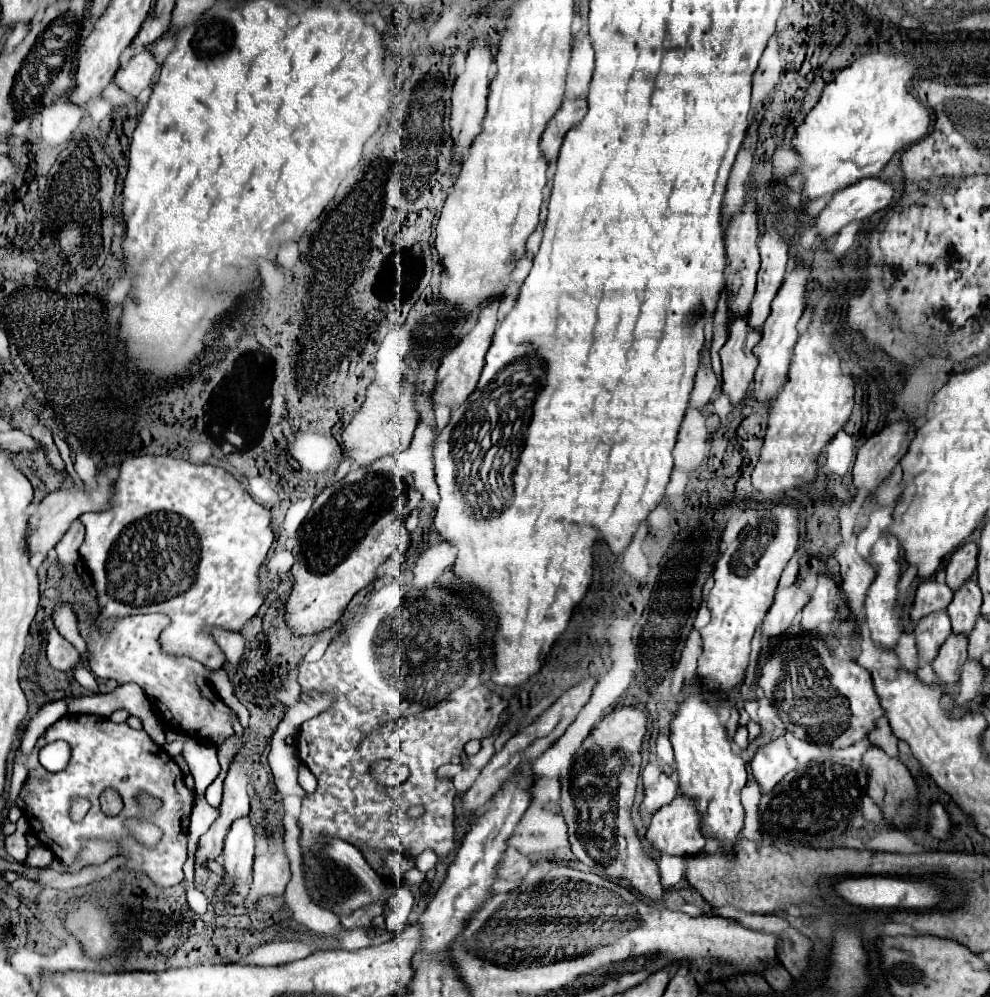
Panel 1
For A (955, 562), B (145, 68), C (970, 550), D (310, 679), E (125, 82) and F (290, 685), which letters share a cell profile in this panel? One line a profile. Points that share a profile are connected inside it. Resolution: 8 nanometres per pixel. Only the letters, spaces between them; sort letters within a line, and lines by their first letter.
A C
B E
D
F

